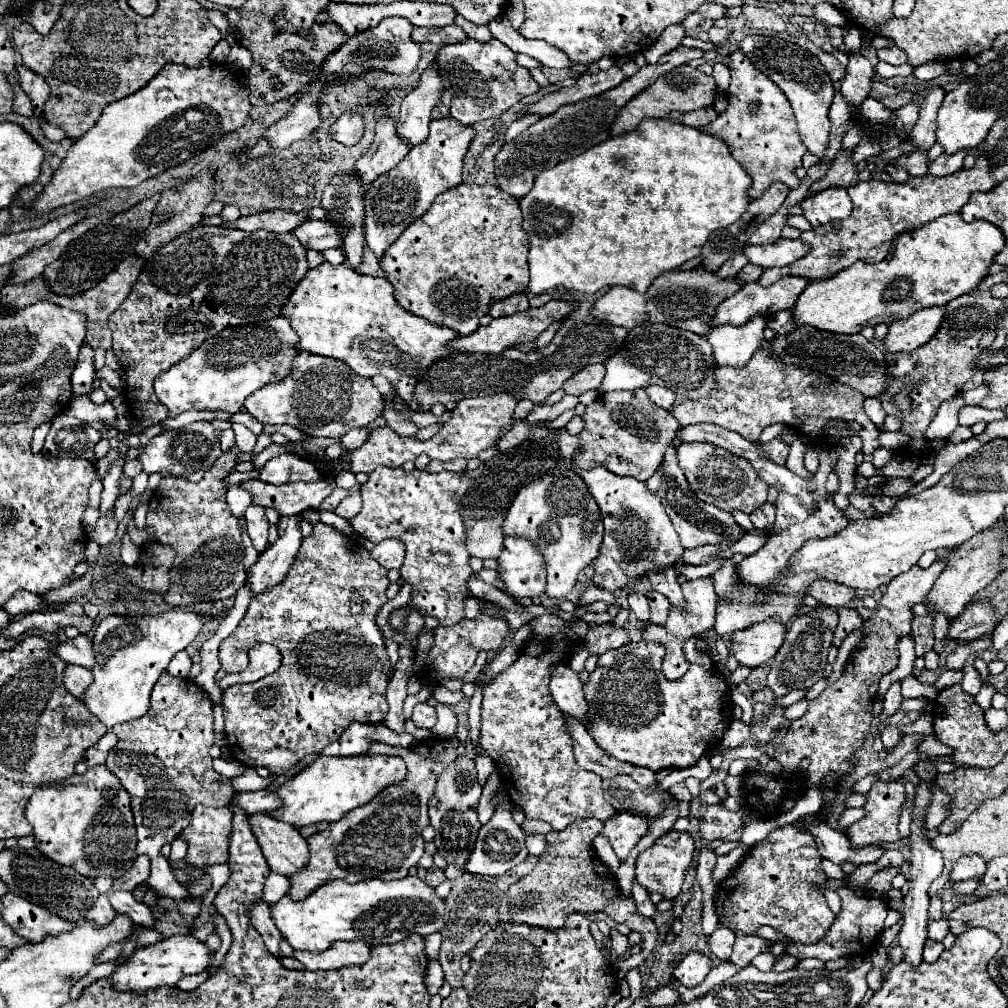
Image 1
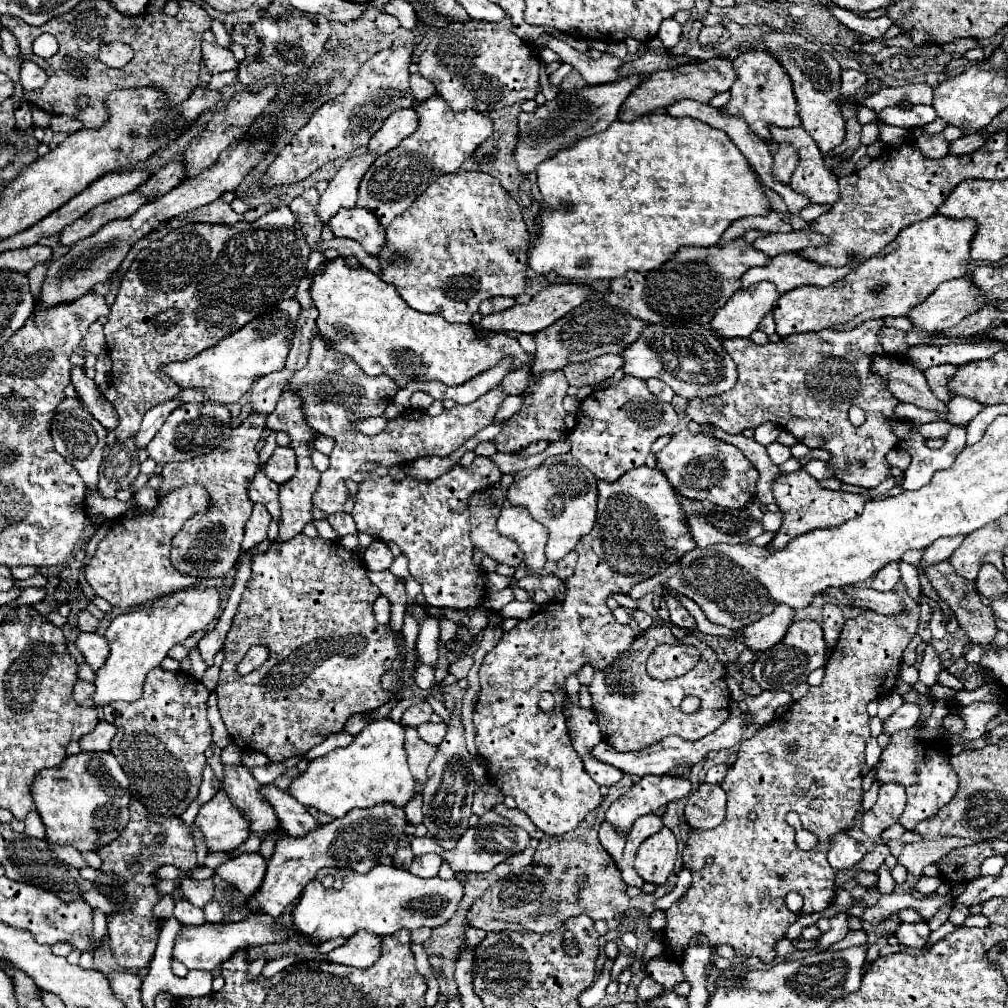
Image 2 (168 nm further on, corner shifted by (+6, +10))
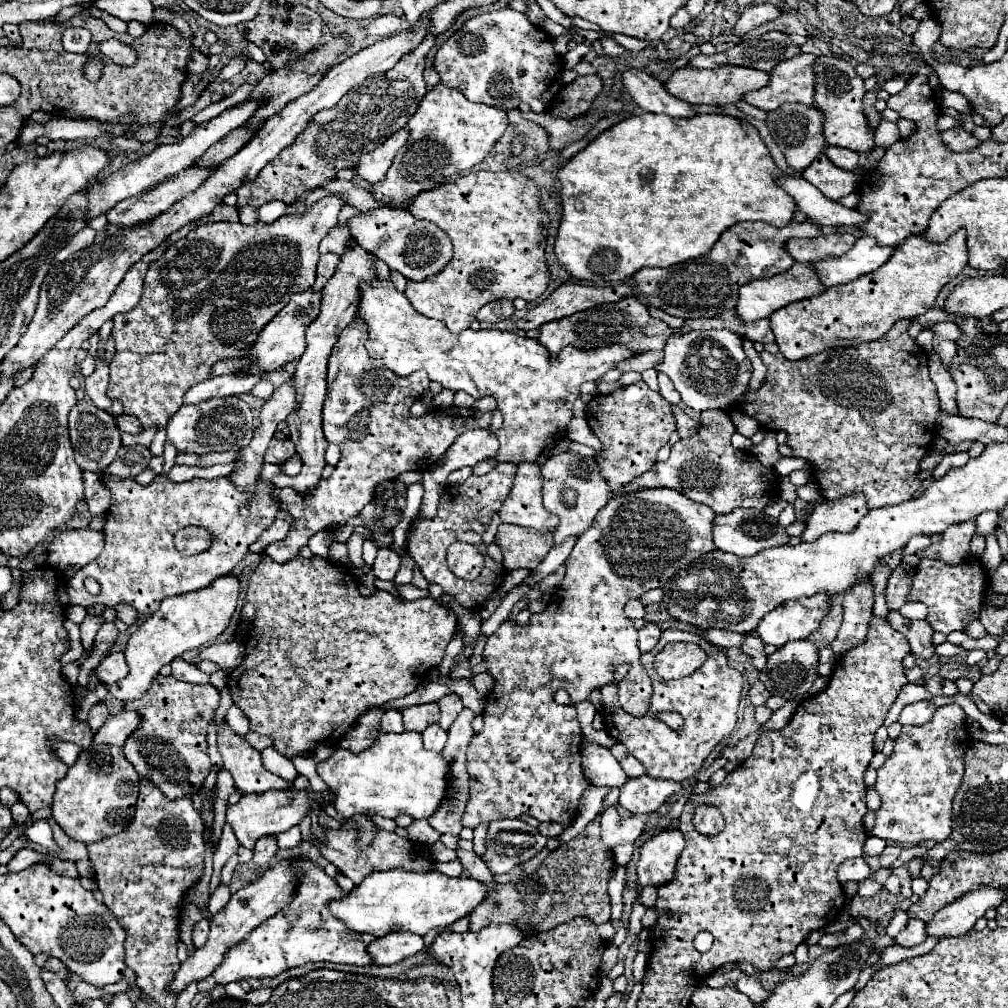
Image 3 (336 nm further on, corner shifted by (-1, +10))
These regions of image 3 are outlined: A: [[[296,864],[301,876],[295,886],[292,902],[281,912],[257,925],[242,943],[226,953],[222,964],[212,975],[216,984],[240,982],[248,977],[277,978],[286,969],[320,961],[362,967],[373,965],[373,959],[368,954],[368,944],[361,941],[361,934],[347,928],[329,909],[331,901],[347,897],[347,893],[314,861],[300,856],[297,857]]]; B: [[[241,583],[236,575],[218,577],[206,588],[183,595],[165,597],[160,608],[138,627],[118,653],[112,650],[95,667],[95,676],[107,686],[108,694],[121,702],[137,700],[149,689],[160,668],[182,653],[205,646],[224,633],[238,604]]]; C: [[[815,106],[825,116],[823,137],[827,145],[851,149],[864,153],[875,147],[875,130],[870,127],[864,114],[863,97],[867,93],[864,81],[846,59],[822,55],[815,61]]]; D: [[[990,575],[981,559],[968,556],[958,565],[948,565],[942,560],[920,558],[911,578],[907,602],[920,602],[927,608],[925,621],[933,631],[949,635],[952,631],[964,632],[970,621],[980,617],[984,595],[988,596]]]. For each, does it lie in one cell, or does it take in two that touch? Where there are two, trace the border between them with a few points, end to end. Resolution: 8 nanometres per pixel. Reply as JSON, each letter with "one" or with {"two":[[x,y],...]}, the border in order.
{"A":"one","B":{"two":[[122,650],[128,666],[128,672],[124,677],[107,686]]},"C":"one","D":"one"}

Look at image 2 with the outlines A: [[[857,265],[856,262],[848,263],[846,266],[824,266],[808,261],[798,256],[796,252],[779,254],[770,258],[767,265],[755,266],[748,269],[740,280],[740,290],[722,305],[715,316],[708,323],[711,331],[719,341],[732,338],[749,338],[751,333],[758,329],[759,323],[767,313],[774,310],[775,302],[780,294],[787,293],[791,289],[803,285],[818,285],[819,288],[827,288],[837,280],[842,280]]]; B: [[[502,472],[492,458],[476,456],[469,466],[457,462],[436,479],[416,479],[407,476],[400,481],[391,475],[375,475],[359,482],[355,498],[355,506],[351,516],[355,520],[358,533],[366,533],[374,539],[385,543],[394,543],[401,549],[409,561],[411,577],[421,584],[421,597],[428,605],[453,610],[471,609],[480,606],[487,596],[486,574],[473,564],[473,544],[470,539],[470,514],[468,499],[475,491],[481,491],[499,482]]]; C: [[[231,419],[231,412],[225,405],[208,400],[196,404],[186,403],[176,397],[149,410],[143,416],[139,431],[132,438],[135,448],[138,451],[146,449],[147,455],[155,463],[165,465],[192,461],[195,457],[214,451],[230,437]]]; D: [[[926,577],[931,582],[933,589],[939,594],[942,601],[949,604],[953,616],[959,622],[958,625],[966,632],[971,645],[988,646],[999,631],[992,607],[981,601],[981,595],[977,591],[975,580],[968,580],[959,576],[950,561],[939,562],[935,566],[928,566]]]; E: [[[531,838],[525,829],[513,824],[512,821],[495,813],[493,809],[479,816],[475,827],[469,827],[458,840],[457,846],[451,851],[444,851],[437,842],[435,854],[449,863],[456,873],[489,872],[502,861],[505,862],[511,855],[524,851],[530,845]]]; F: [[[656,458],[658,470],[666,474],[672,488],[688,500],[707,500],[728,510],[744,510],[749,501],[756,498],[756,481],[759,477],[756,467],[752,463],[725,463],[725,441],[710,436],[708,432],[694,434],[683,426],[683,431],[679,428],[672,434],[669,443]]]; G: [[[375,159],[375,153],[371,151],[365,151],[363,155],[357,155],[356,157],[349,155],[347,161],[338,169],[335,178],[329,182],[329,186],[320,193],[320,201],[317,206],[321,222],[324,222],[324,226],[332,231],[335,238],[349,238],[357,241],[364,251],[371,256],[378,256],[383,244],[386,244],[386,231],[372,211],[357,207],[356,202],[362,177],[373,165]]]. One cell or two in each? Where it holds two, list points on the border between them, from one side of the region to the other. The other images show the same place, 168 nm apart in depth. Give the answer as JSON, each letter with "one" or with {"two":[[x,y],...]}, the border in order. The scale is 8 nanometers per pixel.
{"A":{"two":[[740,290],[764,280],[768,281],[780,293]]},"B":"one","C":{"two":[[182,403],[166,417],[152,439],[145,446],[146,448]]},"D":"one","E":"one","F":"one","G":{"two":[[355,206],[342,207],[324,222]]}}

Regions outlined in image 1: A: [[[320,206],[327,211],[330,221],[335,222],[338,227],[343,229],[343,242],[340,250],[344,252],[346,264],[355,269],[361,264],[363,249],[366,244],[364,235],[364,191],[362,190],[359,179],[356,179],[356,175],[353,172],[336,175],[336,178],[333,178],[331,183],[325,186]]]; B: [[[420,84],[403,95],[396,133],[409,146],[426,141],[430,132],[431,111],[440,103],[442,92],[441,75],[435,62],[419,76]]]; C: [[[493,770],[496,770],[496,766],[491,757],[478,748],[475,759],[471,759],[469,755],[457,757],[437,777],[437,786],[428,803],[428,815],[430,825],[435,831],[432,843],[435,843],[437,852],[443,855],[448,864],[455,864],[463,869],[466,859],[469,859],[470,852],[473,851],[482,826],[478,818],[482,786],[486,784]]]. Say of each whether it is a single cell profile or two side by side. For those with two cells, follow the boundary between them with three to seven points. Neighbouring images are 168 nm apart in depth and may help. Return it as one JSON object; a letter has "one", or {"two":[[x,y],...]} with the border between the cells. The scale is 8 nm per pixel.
{"A":"one","B":"one","C":{"two":[[474,759],[477,782],[481,786]]}}

